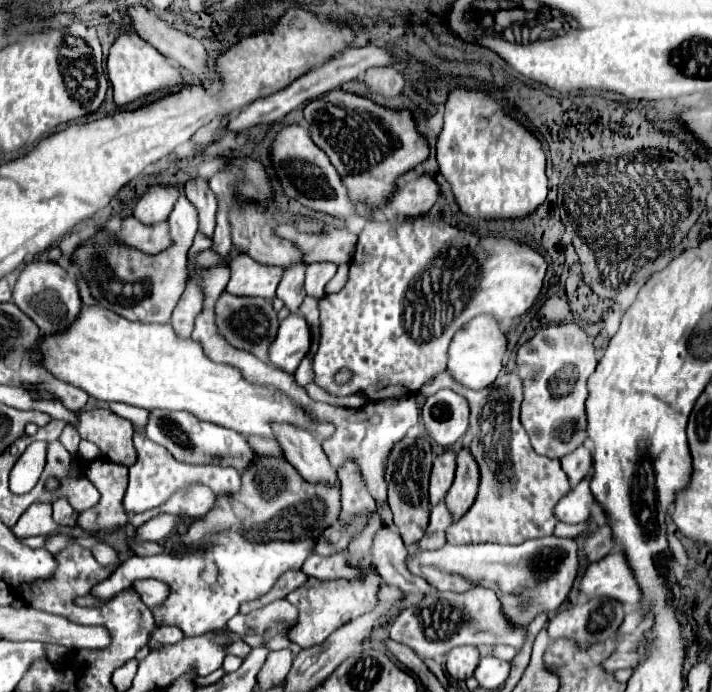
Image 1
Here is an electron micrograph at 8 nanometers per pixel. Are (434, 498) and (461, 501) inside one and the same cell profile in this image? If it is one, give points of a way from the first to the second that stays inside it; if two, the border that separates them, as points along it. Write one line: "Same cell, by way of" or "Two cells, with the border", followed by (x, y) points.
Two cells, with the border (444, 501), (445, 496), (449, 491), (449, 488), (451, 488), (451, 486), (453, 485), (453, 480), (455, 477), (456, 452)

